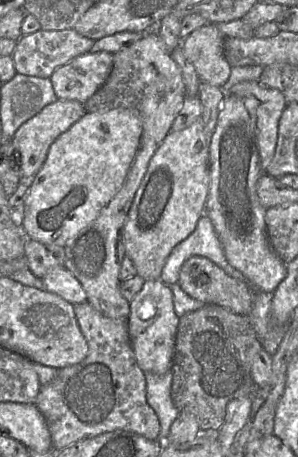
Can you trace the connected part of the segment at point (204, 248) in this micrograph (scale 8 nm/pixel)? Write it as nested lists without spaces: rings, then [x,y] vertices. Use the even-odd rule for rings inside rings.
[[[206,214],[199,218],[194,231],[172,249],[162,269],[161,281],[167,285],[177,283],[182,264],[194,255],[206,257],[220,268],[225,267],[243,282],[251,283],[242,272],[228,262],[212,221]]]

